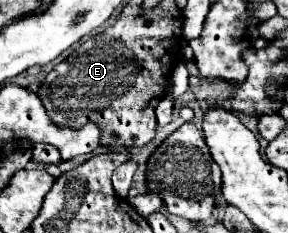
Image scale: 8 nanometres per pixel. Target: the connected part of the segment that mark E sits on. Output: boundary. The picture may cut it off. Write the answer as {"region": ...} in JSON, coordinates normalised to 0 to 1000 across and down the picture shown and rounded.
{"region":[[[410,77],[396,112],[375,112],[361,137],[292,172],[250,240],[167,309],[132,412],[167,498],[201,541],[285,549],[306,524],[333,524],[354,549],[354,627],[431,644],[500,627],[535,592],[542,567],[535,472],[569,412],[569,361],[632,249],[618,206],[632,206],[632,77],[479,77],[479,94]]]}

